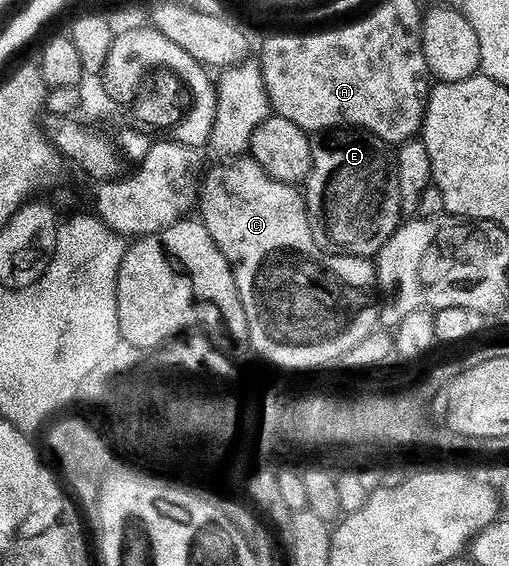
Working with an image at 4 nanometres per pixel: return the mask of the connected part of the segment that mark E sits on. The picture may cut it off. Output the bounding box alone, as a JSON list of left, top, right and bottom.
[305,130,404,257]

